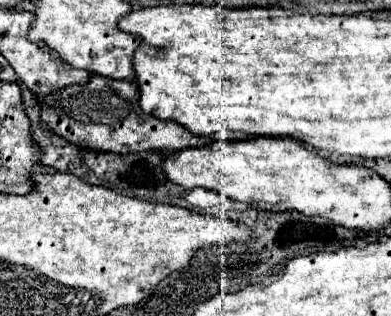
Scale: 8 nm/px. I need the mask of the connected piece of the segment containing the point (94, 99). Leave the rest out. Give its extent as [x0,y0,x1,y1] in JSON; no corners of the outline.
[42,74,208,154]

